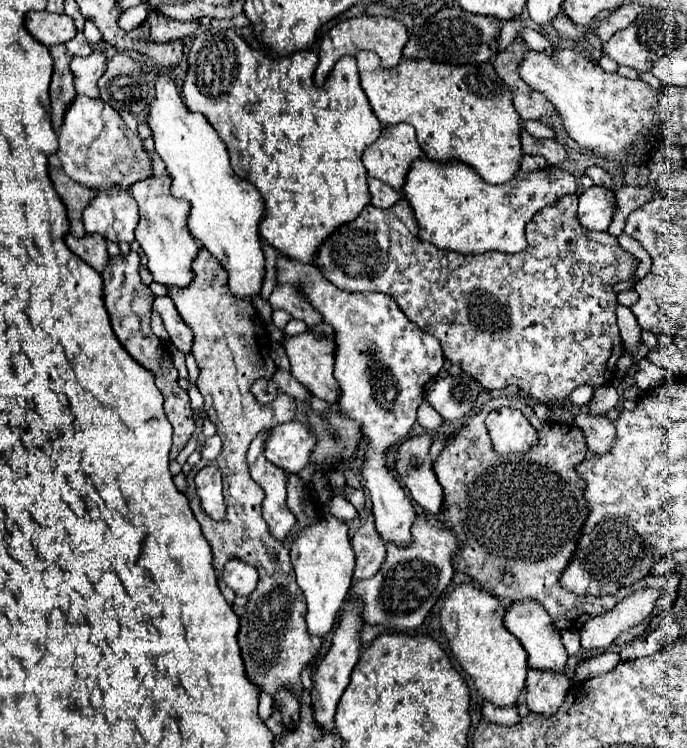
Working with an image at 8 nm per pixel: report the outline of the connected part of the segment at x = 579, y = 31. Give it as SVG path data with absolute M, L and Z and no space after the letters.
M562 12L552 20L552 24L554 24L554 28L556 28L566 40L572 40L572 42L584 40L584 34L586 34L586 30L588 30L588 28L576 28L576 24L572 24Z

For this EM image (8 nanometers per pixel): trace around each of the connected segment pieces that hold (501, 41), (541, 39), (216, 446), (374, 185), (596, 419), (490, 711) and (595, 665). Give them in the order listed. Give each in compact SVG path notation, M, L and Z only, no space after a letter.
M520 18L510 20L510 22L504 22L504 24L502 24L502 30L500 30L500 36L498 36L498 52L506 50L506 46L510 46L510 44L514 42L518 30L524 28L524 26L526 26L526 24L524 24Z
M526 27L519 33L518 36L532 50L542 52L543 49L545 52L548 52L548 54L552 54L552 52L555 50L555 47L546 37L542 36L539 32L531 28Z
M212 436L212 438L206 438L206 444L200 454L206 460L214 460L220 454L220 448L222 448L222 440L218 440L218 436Z
M368 178L368 188L370 188L370 194L372 194L372 204L376 208L392 208L402 196L400 192L392 190L390 186L386 186L384 182L380 180L374 180L374 178Z
M582 412L576 416L574 426L578 426L584 436L588 450L596 456L602 456L610 452L612 440L616 438L616 426L606 416L592 416L588 412Z
M486 702L482 708L482 716L488 718L490 722L502 724L502 726L514 726L520 722L516 706L494 706L494 704Z
M604 652L600 656L584 660L576 668L576 682L586 682L586 680L590 680L594 676L606 674L606 672L614 670L618 662L620 662L620 654L616 654L616 652Z

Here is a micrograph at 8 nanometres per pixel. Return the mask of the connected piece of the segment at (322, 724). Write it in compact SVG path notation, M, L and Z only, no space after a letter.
M348 602L344 606L342 620L338 622L338 628L334 632L332 648L324 656L324 660L318 664L316 674L314 674L314 688L310 692L310 696L312 696L312 708L314 708L314 720L316 720L318 728L324 730L324 732L330 732L334 728L334 714L336 714L338 700L340 700L342 692L346 690L346 686L350 682L350 672L356 666L358 656L360 656L360 628L362 628L364 620L362 620L362 616L360 616L358 610L360 610L358 602Z

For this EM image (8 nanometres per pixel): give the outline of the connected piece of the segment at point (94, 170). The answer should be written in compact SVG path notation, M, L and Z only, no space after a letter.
M78 94L74 104L68 108L68 112L64 116L64 122L62 122L60 130L58 130L58 140L60 140L58 158L62 160L64 172L74 182L78 182L78 184L82 184L86 188L106 192L112 186L116 186L120 190L128 190L134 182L152 176L152 160L150 160L148 152L144 150L144 144L142 144L140 136L136 132L132 132L130 128L126 128L120 114L100 98L88 98L88 96Z

